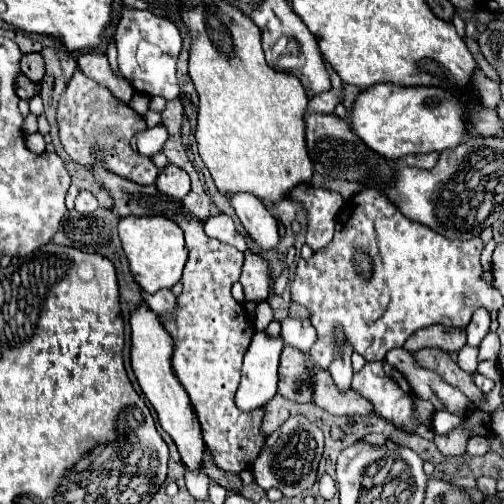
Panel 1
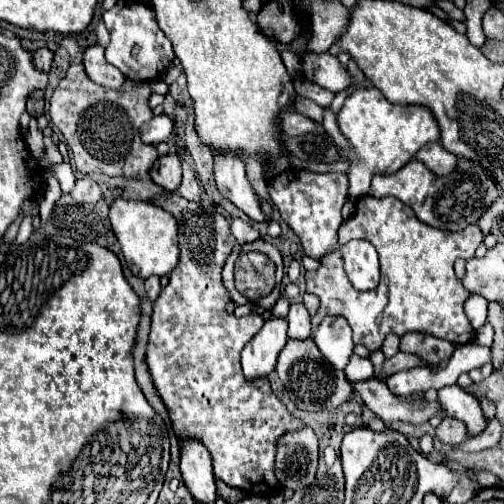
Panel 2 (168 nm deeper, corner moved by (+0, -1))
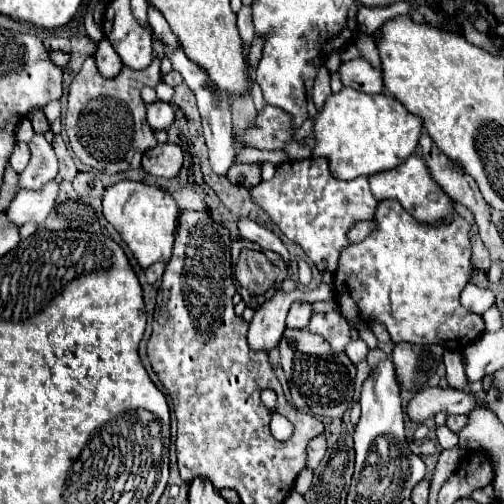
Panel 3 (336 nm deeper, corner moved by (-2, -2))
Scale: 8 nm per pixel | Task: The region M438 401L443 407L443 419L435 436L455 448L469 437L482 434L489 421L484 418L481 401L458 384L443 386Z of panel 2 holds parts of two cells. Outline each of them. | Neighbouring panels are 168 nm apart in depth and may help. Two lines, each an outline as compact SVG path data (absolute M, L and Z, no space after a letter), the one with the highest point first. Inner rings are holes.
M458 384L443 386L439 391L438 401L445 416L464 422L468 437L482 434L489 421L484 418L481 401L469 390Z
M443 415L442 422L435 429L435 436L445 444L455 448L468 440L467 428L464 422L457 418Z

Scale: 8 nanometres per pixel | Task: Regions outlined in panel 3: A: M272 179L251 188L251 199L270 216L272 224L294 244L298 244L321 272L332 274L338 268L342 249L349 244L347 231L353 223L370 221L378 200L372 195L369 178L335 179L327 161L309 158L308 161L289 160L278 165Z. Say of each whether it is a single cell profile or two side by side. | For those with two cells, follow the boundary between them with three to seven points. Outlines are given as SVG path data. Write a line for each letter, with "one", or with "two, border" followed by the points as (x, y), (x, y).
A: one

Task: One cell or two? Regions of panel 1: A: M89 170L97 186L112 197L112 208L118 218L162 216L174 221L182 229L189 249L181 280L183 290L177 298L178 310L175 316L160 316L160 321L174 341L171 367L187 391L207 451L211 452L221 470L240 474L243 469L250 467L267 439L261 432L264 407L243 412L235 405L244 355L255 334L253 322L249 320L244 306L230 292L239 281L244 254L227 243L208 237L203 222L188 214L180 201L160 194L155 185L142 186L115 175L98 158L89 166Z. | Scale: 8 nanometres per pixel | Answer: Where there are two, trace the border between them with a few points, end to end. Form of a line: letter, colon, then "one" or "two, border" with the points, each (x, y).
A: one

